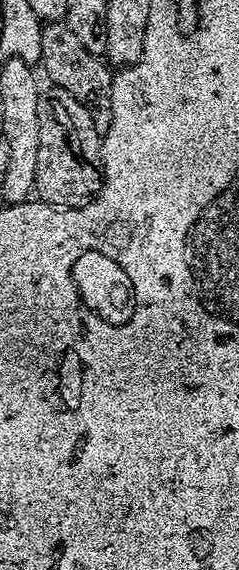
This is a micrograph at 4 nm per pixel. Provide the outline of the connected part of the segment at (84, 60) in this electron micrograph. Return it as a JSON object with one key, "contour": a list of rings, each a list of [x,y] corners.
{"contour":[[[67,22],[43,24],[41,29],[41,57],[38,63],[40,67],[44,66],[48,70],[48,75],[52,78],[51,82],[55,86],[61,87],[66,93],[70,93],[70,97],[74,97],[74,101],[81,103],[92,114],[92,120],[95,121],[96,127],[101,133],[107,131],[112,120],[113,72],[101,56],[90,53],[90,49],[86,49],[86,45],[82,45],[82,41],[78,41],[75,31],[68,28]]]}

